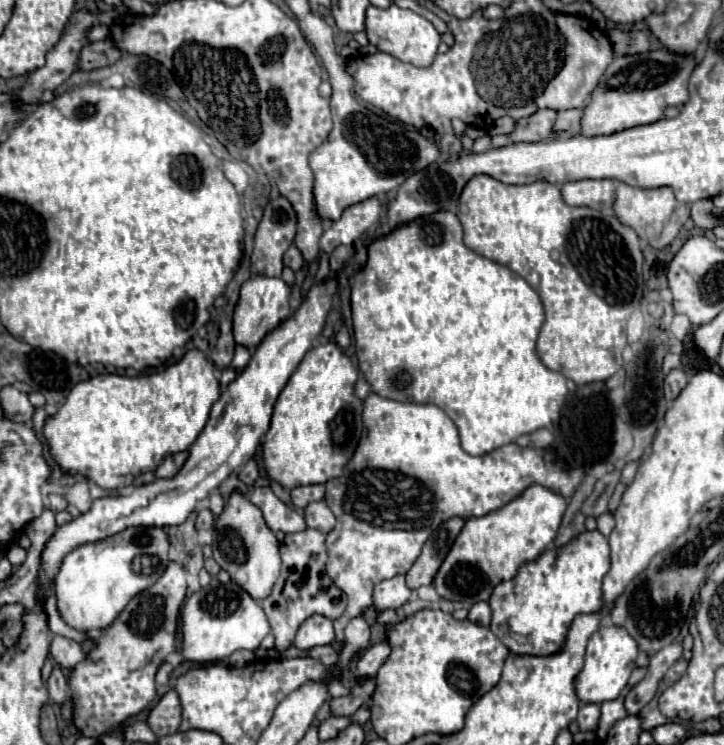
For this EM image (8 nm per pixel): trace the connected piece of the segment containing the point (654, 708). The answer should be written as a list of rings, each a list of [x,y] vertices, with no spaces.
[[[650,701],[640,713],[640,719],[642,719],[642,729],[654,729],[654,727],[658,727],[658,725],[664,725],[668,719],[658,711],[658,705],[656,705],[656,701]]]

